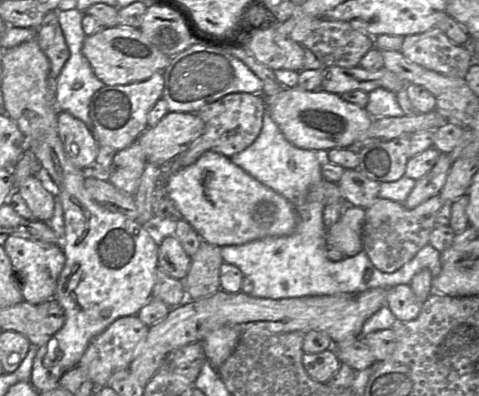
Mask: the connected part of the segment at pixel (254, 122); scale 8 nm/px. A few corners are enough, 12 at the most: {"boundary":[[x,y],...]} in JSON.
{"boundary":[[230,93],[197,112],[203,133],[160,166],[157,186],[207,151],[231,158],[259,136],[264,96]]}

